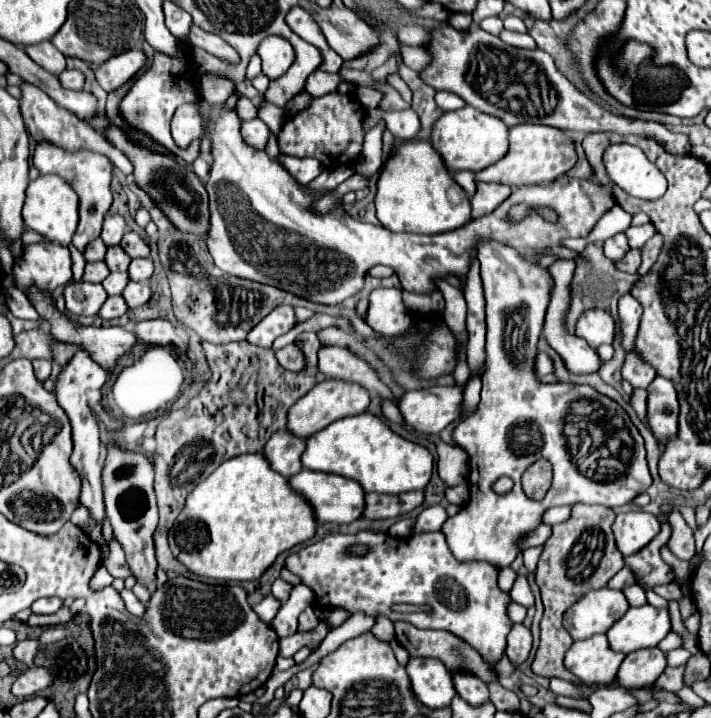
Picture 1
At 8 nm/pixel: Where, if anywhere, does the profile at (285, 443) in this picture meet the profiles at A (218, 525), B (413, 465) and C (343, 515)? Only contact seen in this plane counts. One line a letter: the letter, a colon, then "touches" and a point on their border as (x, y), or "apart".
A: touches (272, 468)
B: touches (302, 453)
C: touches (294, 474)

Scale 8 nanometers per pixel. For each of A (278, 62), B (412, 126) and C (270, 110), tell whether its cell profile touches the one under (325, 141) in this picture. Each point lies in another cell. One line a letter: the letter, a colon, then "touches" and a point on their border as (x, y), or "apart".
A: apart
B: touches (365, 121)
C: touches (282, 125)

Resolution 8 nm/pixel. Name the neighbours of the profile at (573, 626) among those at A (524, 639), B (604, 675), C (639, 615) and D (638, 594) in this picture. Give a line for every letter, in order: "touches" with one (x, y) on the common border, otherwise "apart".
A: apart
B: touches (589, 636)
C: touches (617, 620)
D: touches (625, 598)

